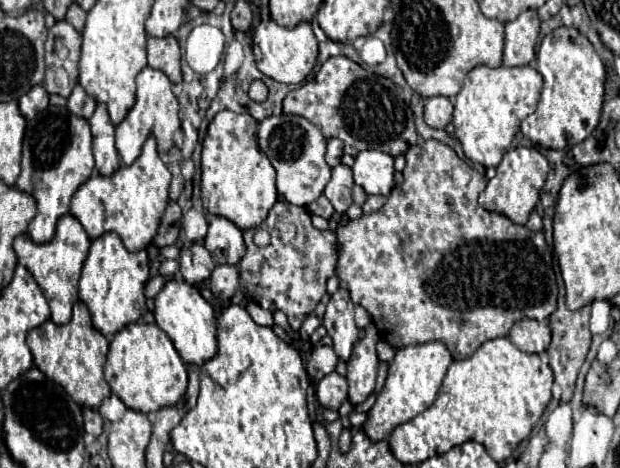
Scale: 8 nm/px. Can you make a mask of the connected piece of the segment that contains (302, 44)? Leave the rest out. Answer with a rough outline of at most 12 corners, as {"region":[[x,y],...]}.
{"region":[[309,23],[255,27],[257,69],[297,85],[317,63]]}

